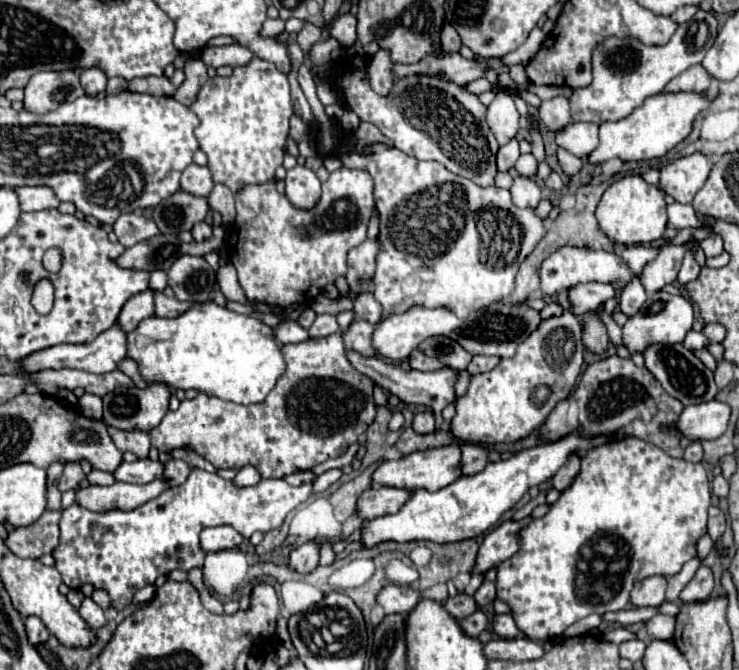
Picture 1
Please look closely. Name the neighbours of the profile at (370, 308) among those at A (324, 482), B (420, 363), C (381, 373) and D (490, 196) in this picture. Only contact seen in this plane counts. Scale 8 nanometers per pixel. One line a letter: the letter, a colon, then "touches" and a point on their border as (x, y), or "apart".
A: apart
B: apart
C: apart
D: touches (378, 302)

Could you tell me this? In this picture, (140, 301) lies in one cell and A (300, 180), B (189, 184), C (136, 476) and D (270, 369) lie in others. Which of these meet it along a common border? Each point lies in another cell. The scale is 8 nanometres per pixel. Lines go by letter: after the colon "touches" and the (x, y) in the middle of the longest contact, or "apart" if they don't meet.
A: apart
B: apart
C: apart
D: touches (139, 323)

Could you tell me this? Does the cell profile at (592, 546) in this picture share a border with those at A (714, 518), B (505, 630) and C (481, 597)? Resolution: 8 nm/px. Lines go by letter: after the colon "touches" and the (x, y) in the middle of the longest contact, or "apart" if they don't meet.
A: touches (706, 518)
B: touches (516, 624)
C: touches (495, 588)

